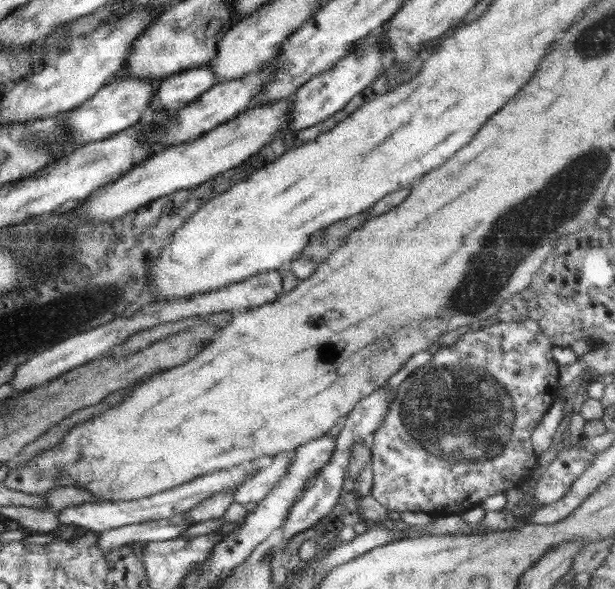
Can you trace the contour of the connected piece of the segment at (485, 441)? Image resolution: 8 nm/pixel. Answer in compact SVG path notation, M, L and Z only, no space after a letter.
M534 320L499 321L478 330L472 330L461 335L455 343L450 346L442 346L433 355L431 361L425 366L415 370L399 386L394 399L389 404L389 414L373 432L369 440L371 460L369 462L373 470L373 488L370 496L386 509L396 510L399 513L410 510L413 512L425 512L429 515L461 515L464 512L480 507L485 498L495 494L504 493L508 488L520 488L532 473L539 468L538 457L535 454L531 436L539 422L553 405L554 399L558 397L561 386L558 384L560 366L554 360L552 348L554 345L549 338L542 333L541 327Z

